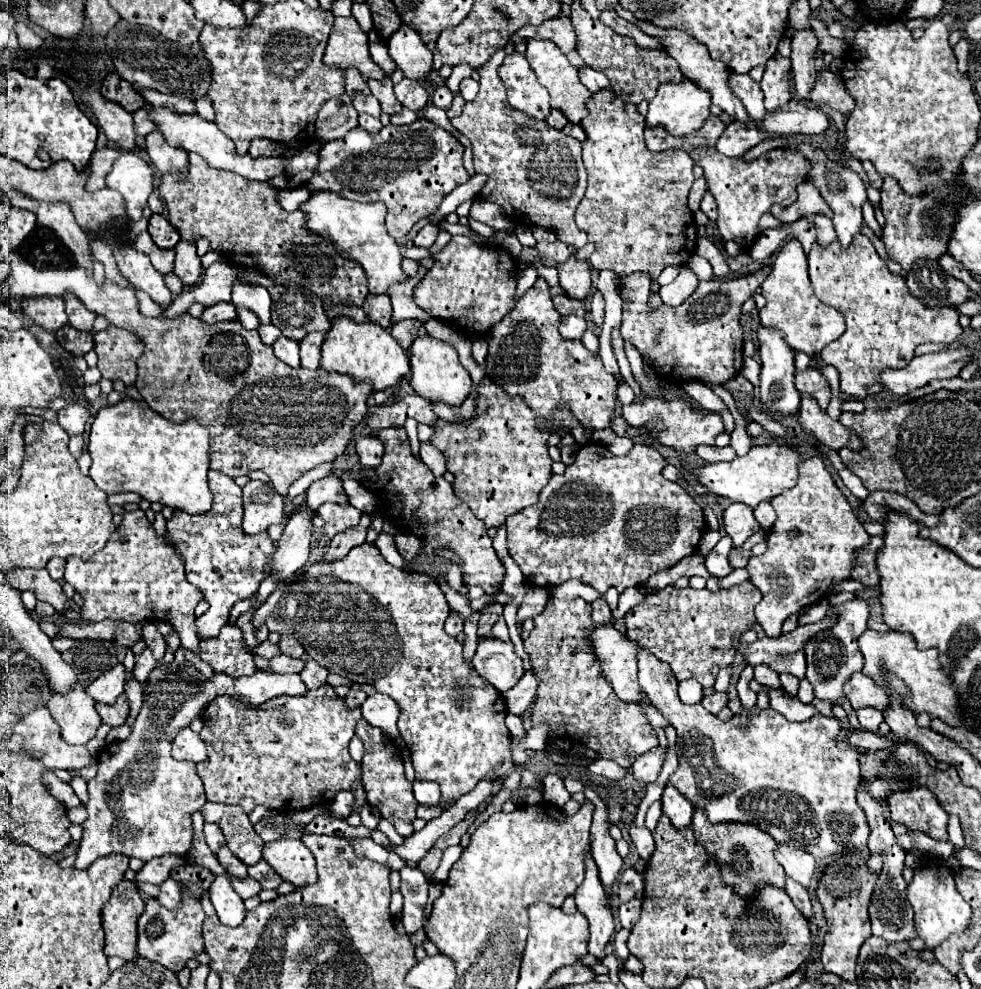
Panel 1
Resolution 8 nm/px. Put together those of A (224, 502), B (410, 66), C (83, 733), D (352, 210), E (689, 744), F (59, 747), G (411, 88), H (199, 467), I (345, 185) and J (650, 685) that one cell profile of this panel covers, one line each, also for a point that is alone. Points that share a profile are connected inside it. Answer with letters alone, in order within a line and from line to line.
A
B
C
D
E J
F
G
H
I

